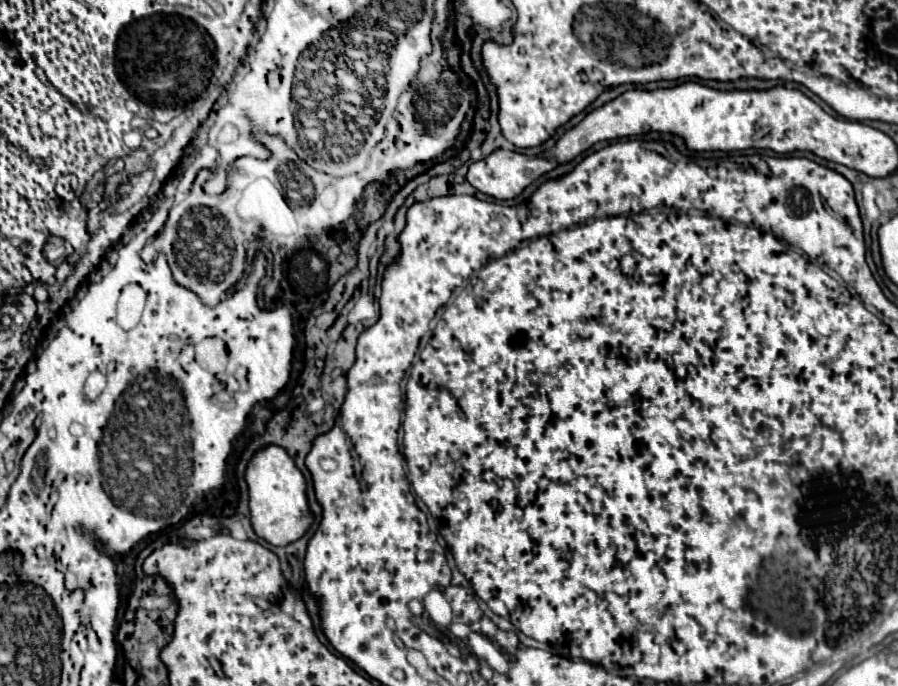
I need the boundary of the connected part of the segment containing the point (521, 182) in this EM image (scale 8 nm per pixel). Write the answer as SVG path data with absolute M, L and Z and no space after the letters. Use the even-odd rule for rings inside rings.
M494 151L482 161L476 161L468 167L468 181L474 185L478 191L494 197L494 199L514 199L518 197L532 181L548 173L552 167L548 167L546 157L528 157L524 153L516 151Z

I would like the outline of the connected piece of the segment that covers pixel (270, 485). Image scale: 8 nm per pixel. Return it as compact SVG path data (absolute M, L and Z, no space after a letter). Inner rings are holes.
M268 445L258 451L246 469L250 489L250 519L258 537L270 545L288 545L298 541L314 521L306 497L306 479L292 457L278 445Z

